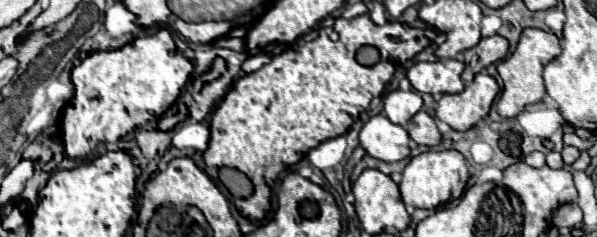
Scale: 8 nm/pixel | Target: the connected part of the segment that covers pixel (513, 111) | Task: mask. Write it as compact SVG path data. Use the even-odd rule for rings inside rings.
M524 29L522 37L518 41L518 47L510 57L498 63L498 73L504 81L502 95L496 103L496 109L500 117L516 117L526 105L542 101L546 89L544 89L544 79L542 79L542 69L546 63L550 63L554 57L560 55L560 41L554 33L542 31L542 29Z

